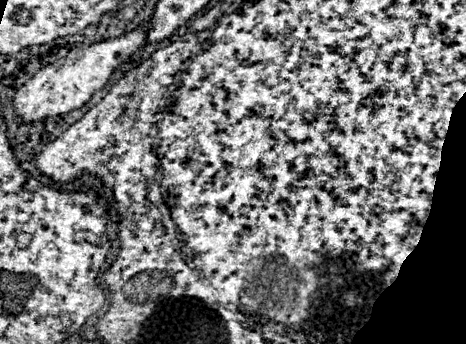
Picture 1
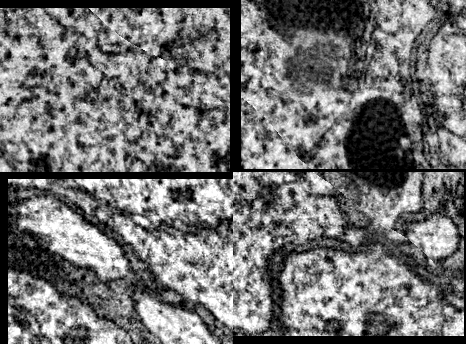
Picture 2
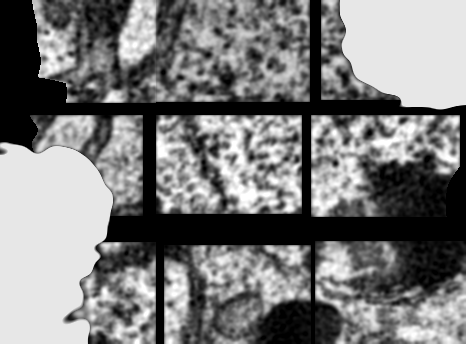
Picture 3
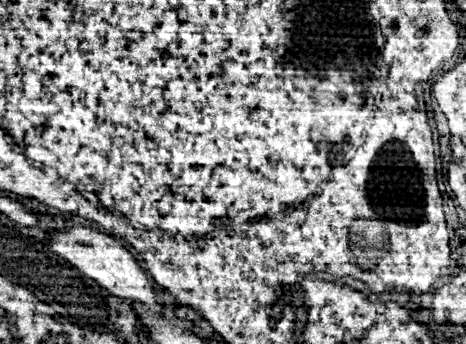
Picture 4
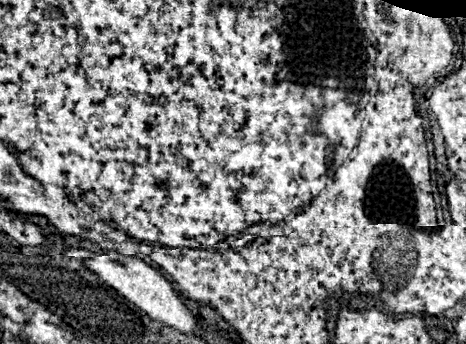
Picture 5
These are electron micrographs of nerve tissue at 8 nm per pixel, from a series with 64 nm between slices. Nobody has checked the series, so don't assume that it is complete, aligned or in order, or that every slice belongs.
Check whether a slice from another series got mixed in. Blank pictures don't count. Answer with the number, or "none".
none

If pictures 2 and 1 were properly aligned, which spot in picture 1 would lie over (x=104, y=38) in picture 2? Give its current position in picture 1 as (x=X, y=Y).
(x=367, y=82)

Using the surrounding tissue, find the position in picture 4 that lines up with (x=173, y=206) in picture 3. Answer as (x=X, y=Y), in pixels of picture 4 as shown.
(x=276, y=267)

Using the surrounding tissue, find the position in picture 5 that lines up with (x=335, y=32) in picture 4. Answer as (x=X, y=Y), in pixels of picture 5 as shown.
(x=328, y=43)

